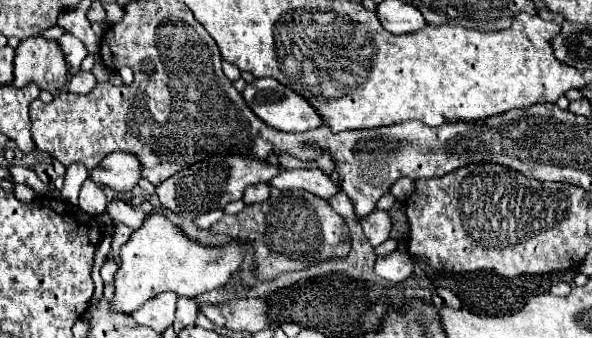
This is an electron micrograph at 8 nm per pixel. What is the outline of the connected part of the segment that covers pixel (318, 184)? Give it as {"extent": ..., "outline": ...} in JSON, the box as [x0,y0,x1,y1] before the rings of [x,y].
{"extent":[270,169,340,199],"outline":[[[320,169],[282,171],[270,181],[270,185],[278,189],[304,189],[322,199],[330,199],[340,191],[340,185],[330,175],[324,175],[324,171]]]}

